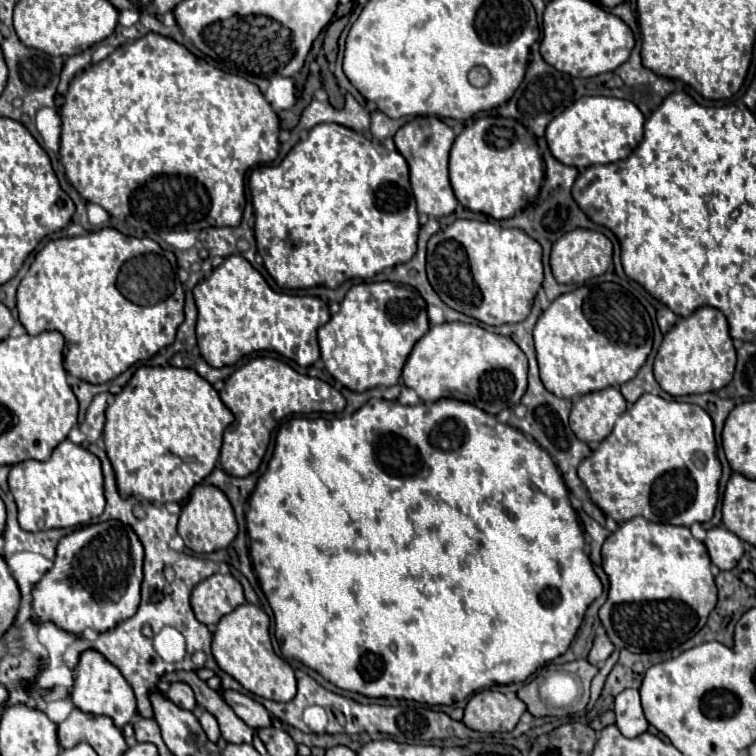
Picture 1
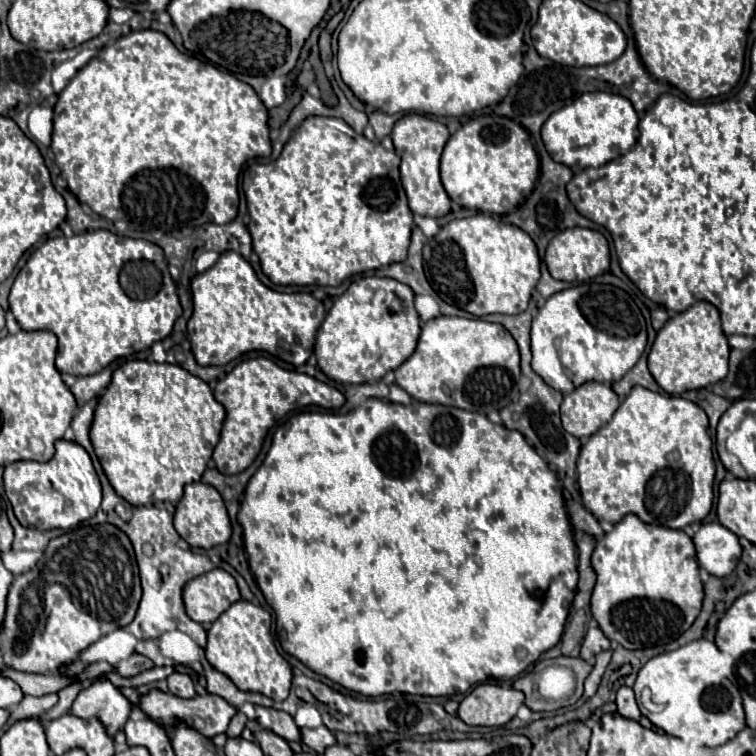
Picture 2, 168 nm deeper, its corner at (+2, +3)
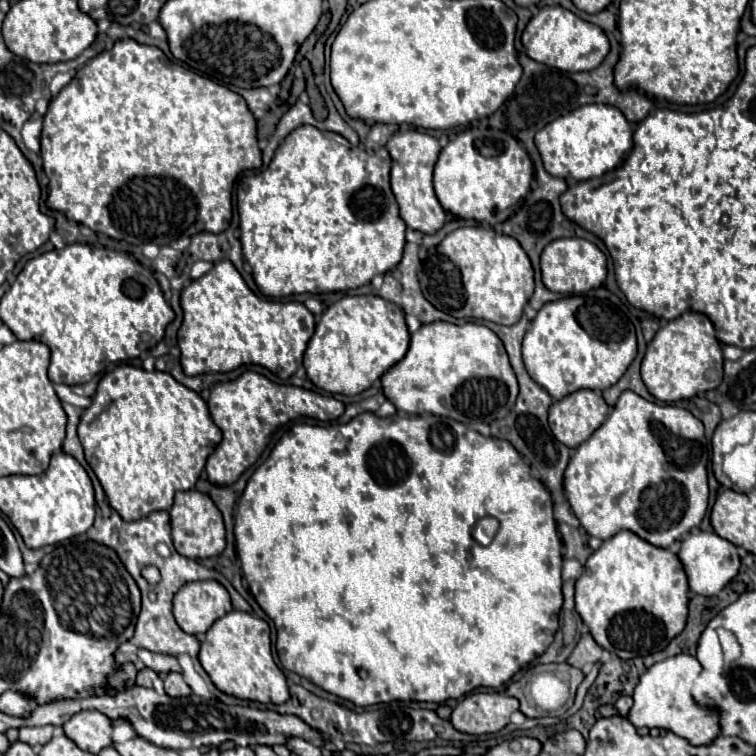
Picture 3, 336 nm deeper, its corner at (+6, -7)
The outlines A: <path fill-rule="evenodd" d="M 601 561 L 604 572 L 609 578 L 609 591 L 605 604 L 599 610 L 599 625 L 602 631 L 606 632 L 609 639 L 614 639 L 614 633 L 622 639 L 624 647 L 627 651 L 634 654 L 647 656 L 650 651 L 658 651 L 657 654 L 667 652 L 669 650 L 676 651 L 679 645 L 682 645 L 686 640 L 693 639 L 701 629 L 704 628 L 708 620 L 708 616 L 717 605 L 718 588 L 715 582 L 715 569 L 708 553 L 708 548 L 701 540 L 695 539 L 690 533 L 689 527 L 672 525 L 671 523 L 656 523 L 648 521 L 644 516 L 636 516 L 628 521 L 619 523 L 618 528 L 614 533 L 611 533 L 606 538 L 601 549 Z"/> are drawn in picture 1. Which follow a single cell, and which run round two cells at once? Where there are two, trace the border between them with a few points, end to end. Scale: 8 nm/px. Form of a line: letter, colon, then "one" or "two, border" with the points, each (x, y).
A: one

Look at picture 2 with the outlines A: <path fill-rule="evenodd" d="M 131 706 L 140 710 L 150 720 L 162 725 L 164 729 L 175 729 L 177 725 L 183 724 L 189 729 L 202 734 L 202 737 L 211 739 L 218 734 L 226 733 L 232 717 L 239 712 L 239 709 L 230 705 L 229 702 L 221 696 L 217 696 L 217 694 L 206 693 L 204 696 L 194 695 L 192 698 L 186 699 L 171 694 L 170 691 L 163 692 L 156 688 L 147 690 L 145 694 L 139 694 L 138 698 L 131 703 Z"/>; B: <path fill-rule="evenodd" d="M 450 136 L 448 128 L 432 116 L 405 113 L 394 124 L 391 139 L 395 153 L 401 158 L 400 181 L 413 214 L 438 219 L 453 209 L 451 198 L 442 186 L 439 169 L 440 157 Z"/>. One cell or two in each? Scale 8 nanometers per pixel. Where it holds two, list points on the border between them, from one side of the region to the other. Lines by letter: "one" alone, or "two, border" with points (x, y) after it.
A: one
B: one

